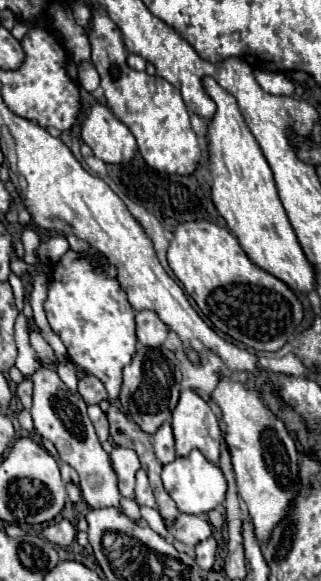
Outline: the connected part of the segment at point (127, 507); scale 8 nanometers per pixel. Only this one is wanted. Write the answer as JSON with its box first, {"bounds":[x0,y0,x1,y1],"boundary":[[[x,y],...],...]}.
{"bounds":[120,497,141,521],"boundary":[[[122,497],[122,500],[120,500],[120,508],[123,509],[124,513],[132,521],[140,520],[140,518],[141,518],[140,509],[134,500]]]}

